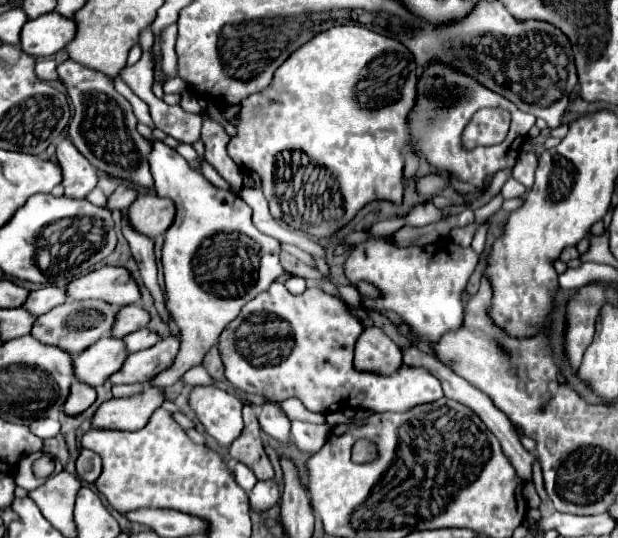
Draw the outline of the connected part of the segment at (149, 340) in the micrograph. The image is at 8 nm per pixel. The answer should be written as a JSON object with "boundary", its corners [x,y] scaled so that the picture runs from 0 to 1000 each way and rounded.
{"boundary":[[[239,610],[220,613],[220,617],[207,621],[204,628],[197,628],[197,636],[201,636],[201,643],[204,643],[207,654],[223,654],[223,651],[233,651],[239,643],[249,643],[256,632],[259,628],[249,617],[243,617]]]}

